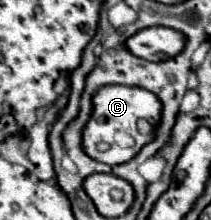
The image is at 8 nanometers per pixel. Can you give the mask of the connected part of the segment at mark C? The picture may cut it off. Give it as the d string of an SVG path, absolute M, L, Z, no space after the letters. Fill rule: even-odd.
M104 86L100 88L94 98L94 110L92 116L84 128L84 150L88 156L92 156L98 162L104 164L124 164L126 160L132 160L150 140L154 140L154 134L142 134L138 130L138 120L148 120L152 126L158 126L158 120L162 118L162 102L160 98L144 88L128 88L128 86ZM124 132L134 138L134 146L124 148L116 144L116 134Z

